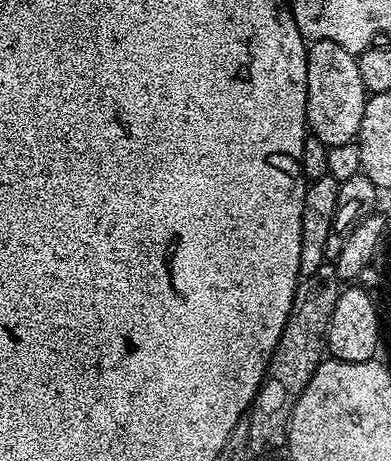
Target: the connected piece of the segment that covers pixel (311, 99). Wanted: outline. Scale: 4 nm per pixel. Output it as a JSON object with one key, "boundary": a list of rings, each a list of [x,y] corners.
{"boundary":[[[317,39],[307,44],[306,61],[306,115],[309,132],[325,147],[353,142],[360,134],[364,106],[369,92],[362,85],[362,73],[358,73],[358,58],[334,41]]]}

